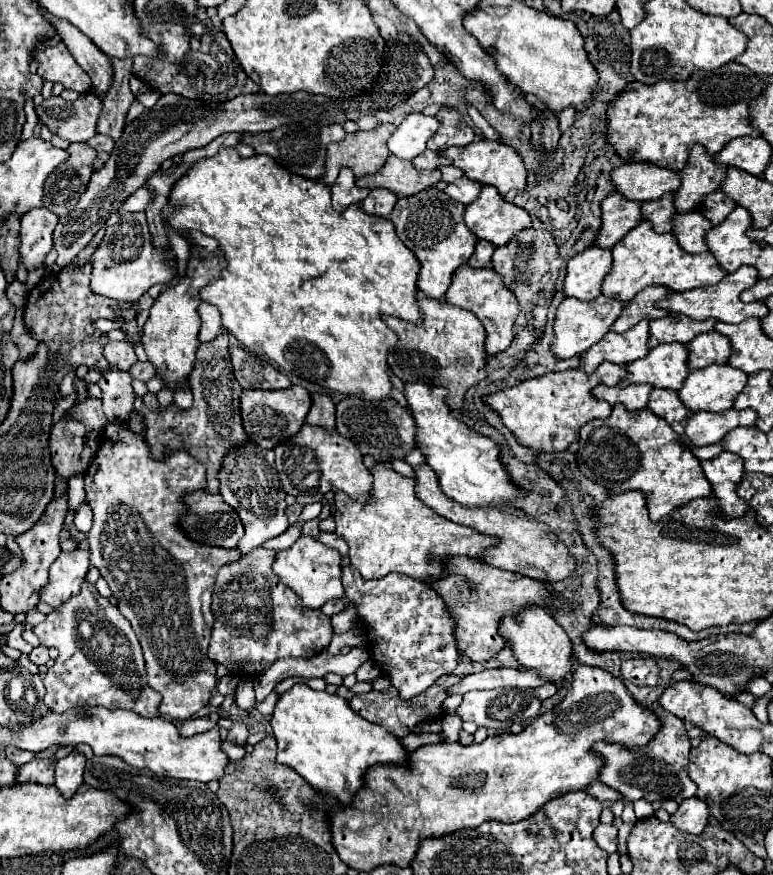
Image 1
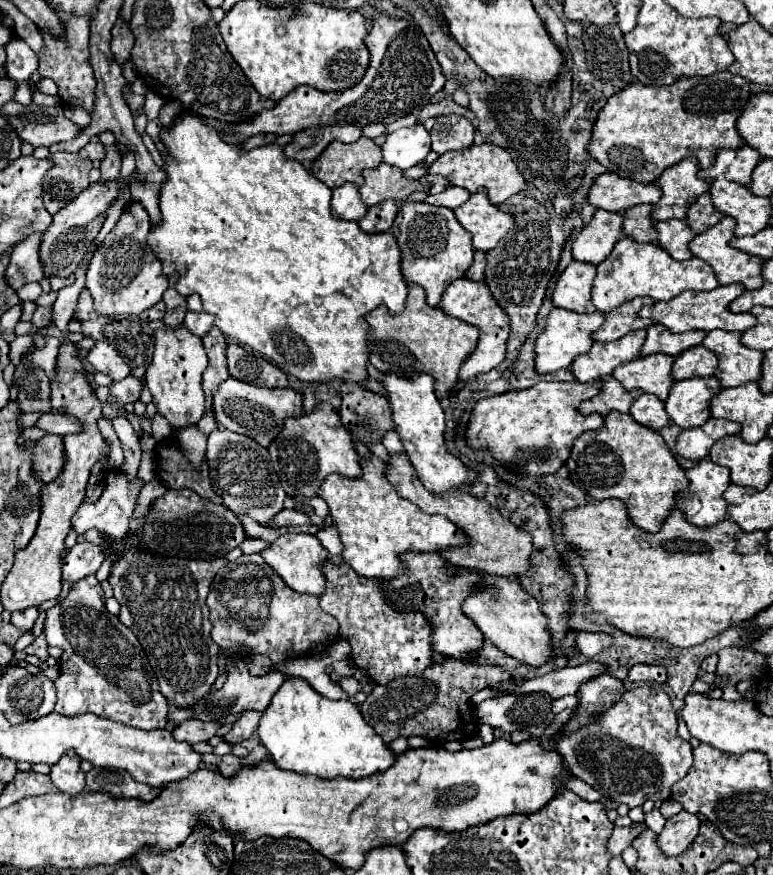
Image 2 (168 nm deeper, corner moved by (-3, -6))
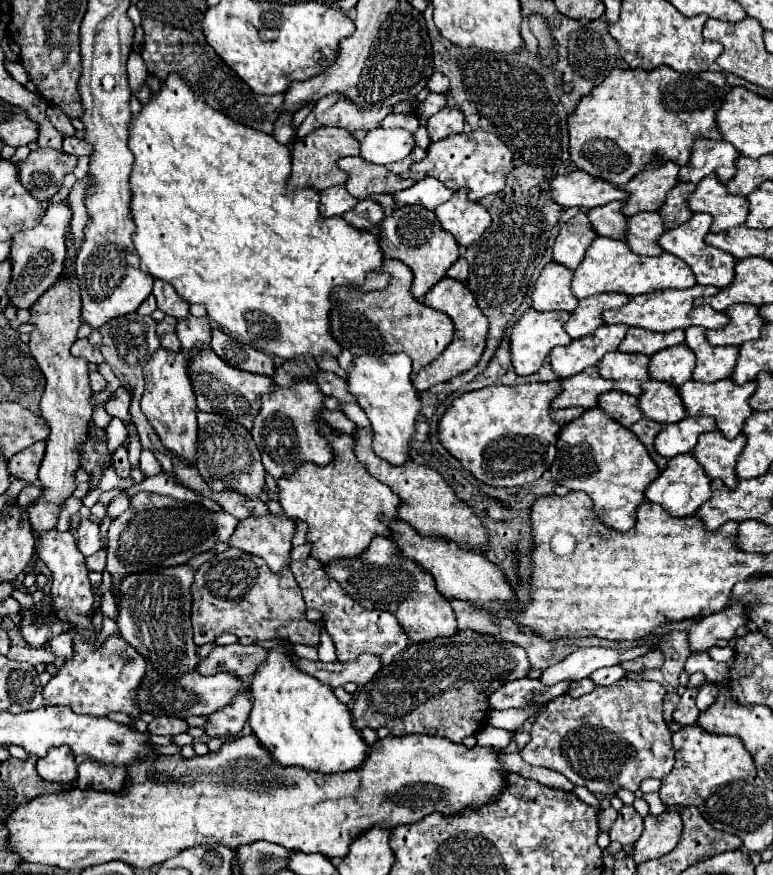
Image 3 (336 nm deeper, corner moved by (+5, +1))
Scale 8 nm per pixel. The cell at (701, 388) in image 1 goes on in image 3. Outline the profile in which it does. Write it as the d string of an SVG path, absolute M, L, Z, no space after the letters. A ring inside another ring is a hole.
M659 380L645 382L643 394L639 396L639 408L647 418L659 424L673 424L685 418L685 406L677 394L677 386Z

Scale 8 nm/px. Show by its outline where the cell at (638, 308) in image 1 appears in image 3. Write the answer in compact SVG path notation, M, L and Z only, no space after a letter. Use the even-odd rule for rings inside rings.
M595 294L591 298L585 298L579 302L577 310L571 314L571 318L565 322L565 330L569 332L571 338L581 338L593 334L599 326L605 324L601 314L609 308L619 308L627 304L629 296L627 294Z

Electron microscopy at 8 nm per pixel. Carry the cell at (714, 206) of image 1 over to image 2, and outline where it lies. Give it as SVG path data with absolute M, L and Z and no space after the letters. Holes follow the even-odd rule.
M703 193L701 197L697 197L697 201L687 209L687 225L695 233L701 233L701 231L709 229L709 225L715 225L721 217L723 215L713 209L709 193Z

